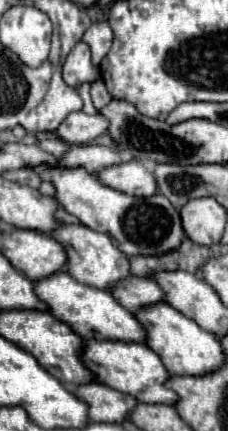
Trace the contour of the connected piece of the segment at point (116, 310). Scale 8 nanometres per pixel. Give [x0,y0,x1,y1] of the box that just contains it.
[34,271,146,343]

